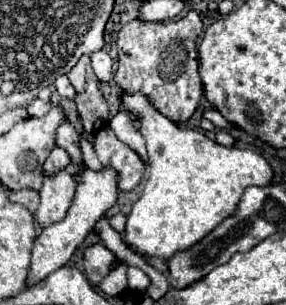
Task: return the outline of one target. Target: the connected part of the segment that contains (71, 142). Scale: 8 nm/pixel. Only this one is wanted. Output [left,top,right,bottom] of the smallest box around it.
[56,122,82,164]

